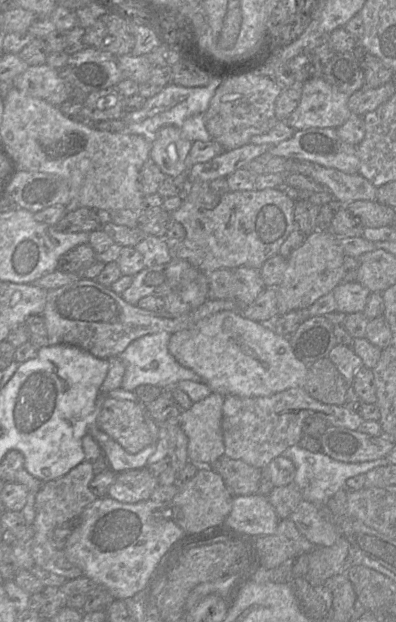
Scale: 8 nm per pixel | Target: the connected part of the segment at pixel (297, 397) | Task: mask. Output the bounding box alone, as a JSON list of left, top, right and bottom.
[222,387,364,469]

